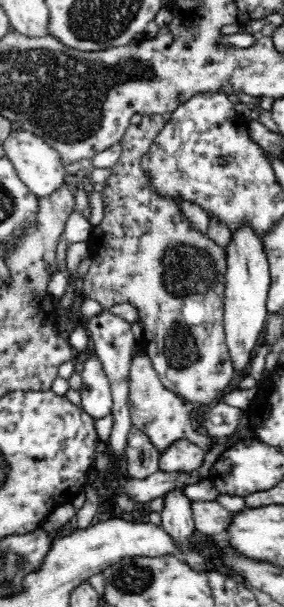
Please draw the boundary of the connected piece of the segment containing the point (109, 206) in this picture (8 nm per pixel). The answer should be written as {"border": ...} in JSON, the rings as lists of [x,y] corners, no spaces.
{"border":[[[144,114],[140,124],[130,124],[125,129],[124,137],[120,140],[122,155],[111,168],[111,174],[100,193],[104,219],[91,228],[91,234],[85,240],[88,248],[92,248],[91,267],[85,276],[79,277],[79,294],[80,298],[96,300],[106,310],[114,304],[133,304],[144,327],[141,342],[162,384],[192,407],[209,404],[234,380],[235,367],[226,345],[223,325],[227,252],[207,234],[194,230],[190,220],[182,213],[180,204],[154,191],[142,171],[142,158],[165,124],[162,115]]]}

